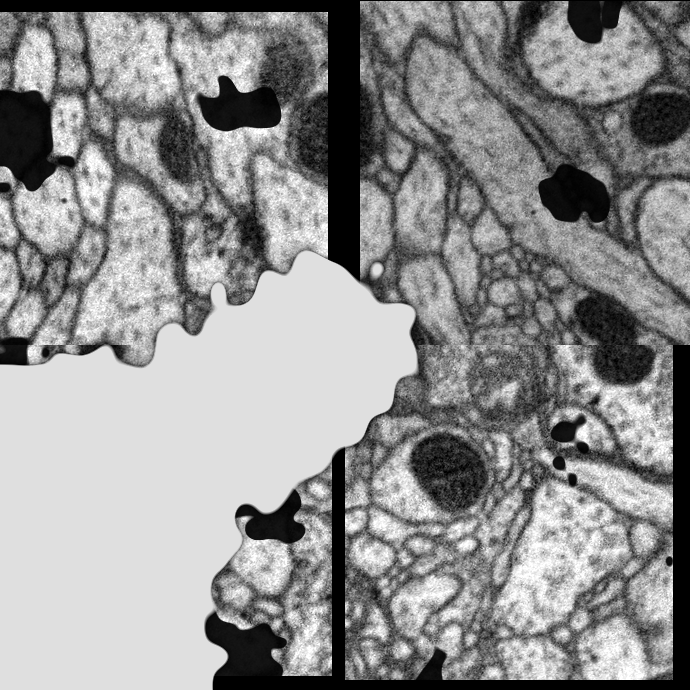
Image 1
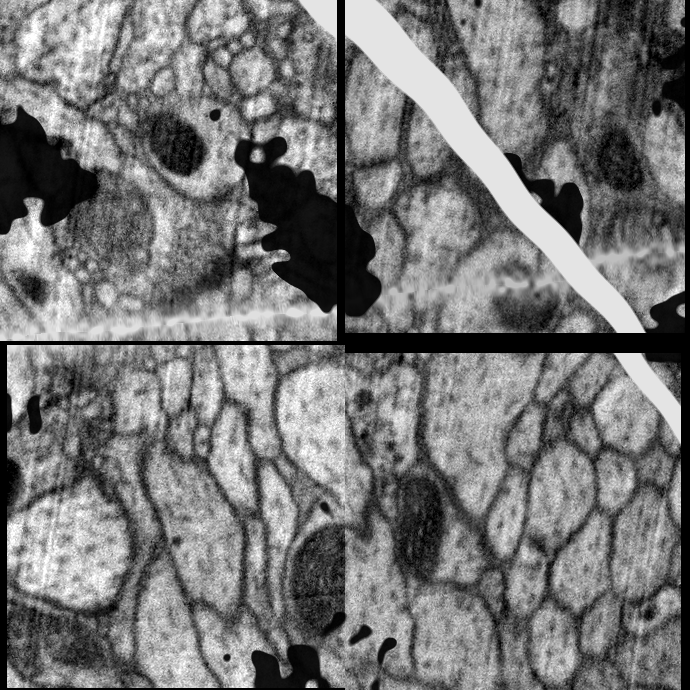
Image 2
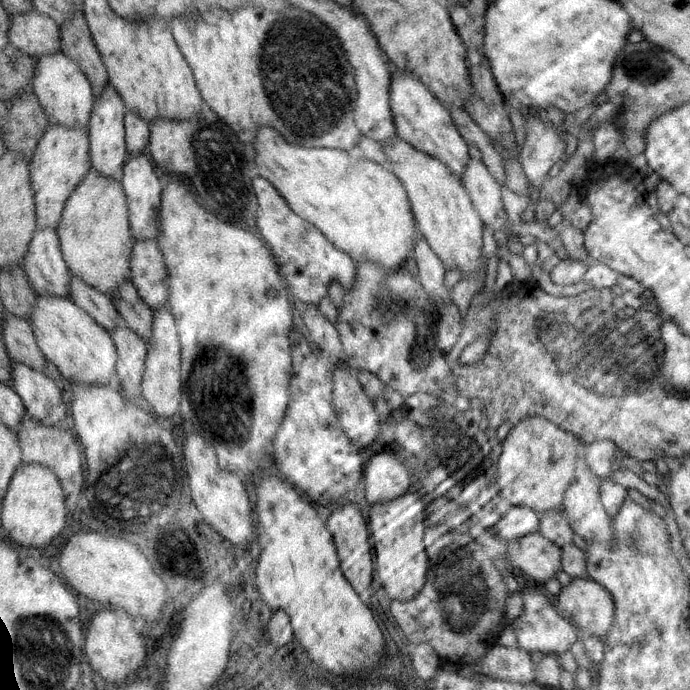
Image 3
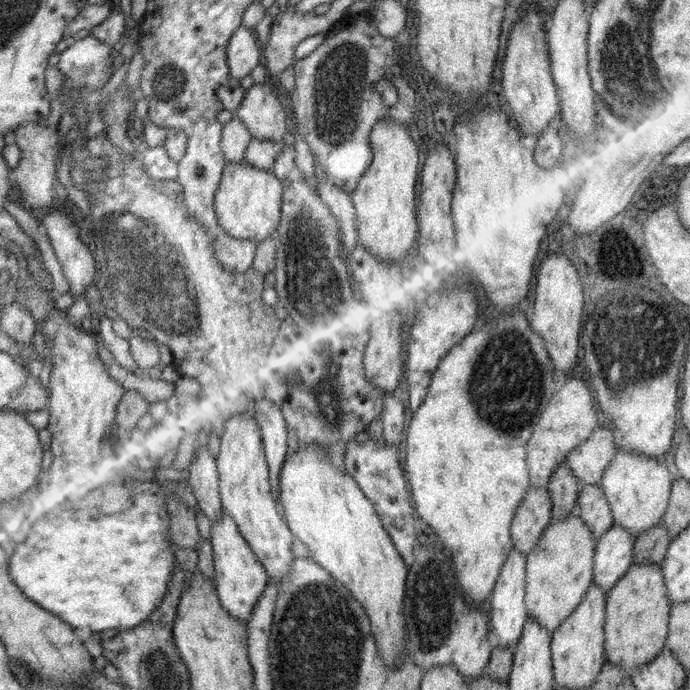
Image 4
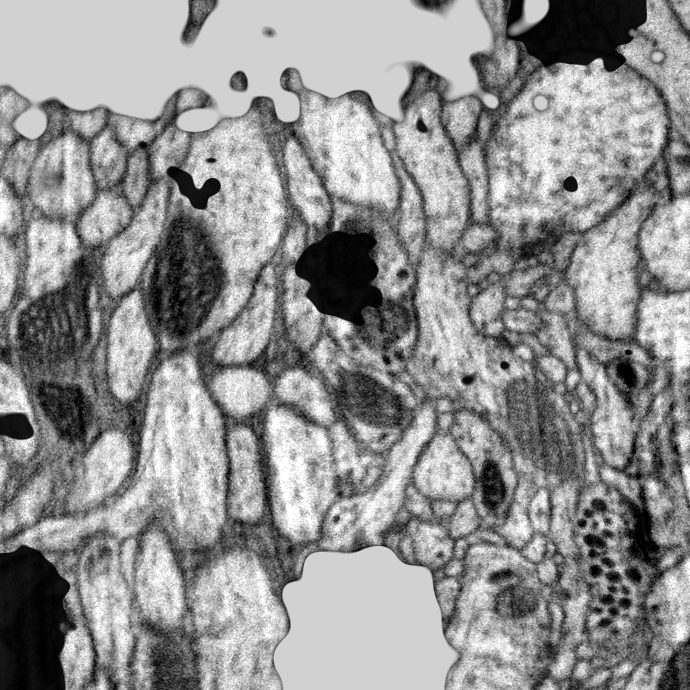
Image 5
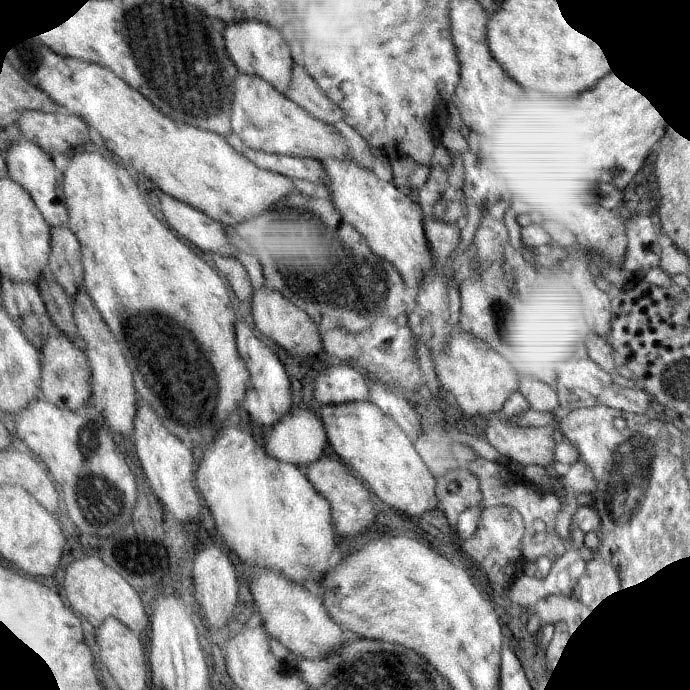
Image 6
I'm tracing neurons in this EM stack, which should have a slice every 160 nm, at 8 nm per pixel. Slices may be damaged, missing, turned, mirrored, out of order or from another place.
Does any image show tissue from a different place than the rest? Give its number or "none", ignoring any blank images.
none

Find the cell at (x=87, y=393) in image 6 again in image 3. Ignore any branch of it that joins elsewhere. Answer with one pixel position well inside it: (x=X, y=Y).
(x=132, y=350)

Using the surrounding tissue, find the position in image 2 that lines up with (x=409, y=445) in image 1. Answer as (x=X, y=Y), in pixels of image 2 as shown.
(x=206, y=166)

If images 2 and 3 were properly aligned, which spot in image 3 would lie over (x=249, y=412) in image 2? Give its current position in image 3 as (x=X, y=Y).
(x=449, y=207)

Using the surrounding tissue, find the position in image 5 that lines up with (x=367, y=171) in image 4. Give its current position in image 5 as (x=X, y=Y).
(x=322, y=512)

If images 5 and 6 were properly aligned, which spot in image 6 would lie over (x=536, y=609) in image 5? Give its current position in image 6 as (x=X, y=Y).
(x=659, y=438)

